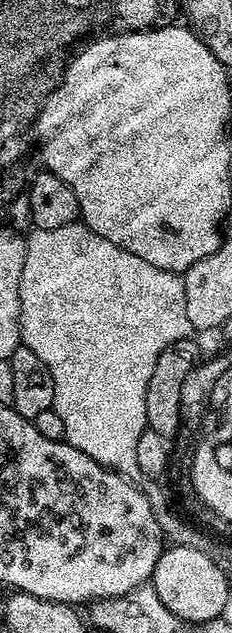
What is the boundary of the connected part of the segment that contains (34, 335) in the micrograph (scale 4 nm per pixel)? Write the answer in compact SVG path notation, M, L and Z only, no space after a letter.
M82 221L61 225L61 229L32 230L25 240L27 247L19 291L19 338L22 346L33 349L33 353L37 353L41 361L45 361L53 377L53 410L65 425L65 441L81 449L85 457L93 457L93 461L97 461L102 467L124 475L133 484L142 484L145 476L141 473L141 465L137 465L137 441L141 439L141 433L148 430L145 417L145 393L149 385L149 377L153 377L153 365L157 365L157 357L161 357L165 348L188 338L193 331L189 313L185 313L183 276L173 271L157 269L157 265L149 265L149 261L141 261L141 257L121 249L121 245L113 245L113 241L105 241L101 233L93 233L93 229L89 229Z

